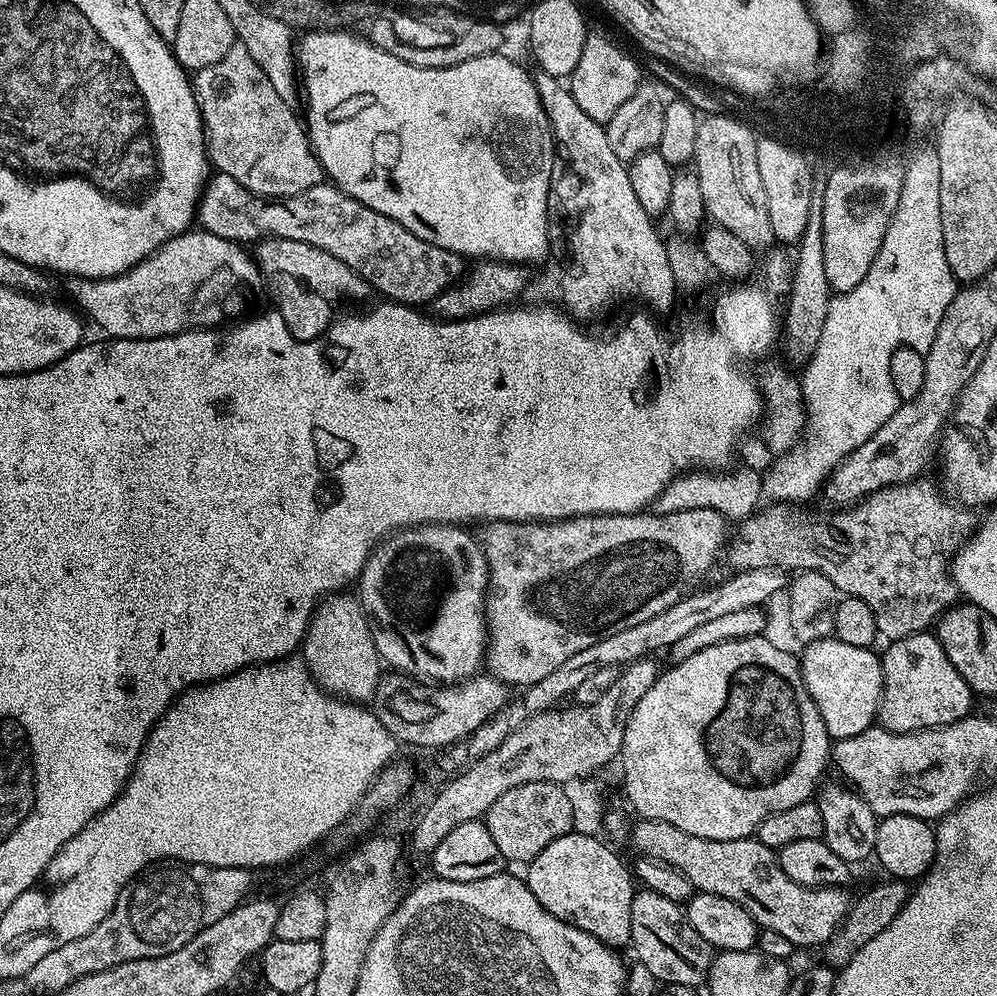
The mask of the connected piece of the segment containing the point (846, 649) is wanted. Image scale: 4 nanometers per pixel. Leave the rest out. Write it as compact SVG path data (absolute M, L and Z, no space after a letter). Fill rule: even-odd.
M835 638L803 645L798 656L800 673L833 741L854 738L854 734L862 734L877 723L884 679L881 657L874 653L872 648L850 646Z

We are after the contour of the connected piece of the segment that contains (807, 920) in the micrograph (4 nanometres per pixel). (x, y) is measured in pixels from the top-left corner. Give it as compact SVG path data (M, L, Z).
M637 819L630 828L632 844L641 857L658 860L678 870L692 883L696 892L718 894L738 902L756 919L760 928L769 928L790 938L797 949L819 949L838 930L850 907L844 888L803 888L794 878L786 878L777 853L761 840L711 840L694 838L670 822Z

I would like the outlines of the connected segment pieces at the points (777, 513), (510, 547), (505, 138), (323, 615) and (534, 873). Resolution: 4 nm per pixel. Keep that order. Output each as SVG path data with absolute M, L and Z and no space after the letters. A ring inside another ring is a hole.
M924 479L883 488L854 504L828 510L832 512L799 512L799 507L784 502L769 503L765 512L757 511L739 525L741 528L737 532L735 529L726 548L726 560L728 556L736 570L776 567L821 572L834 582L837 593L862 598L862 602L874 610L877 633L883 639L885 636L885 641L927 632L939 620L941 612L961 599L960 589L952 580L950 561L960 545L972 535L978 520L968 513L971 511L967 507L957 506L939 487L936 489Z
M686 509L678 513L666 513L664 515L653 514L651 511L645 510L643 512L631 512L630 514L614 514L613 516L573 516L566 520L550 520L547 522L517 522L514 520L493 520L487 525L488 528L484 532L484 540L482 536L482 547L484 549L484 557L488 563L488 590L486 599L484 601L484 615L488 622L488 642L486 651L484 653L484 664L486 665L487 675L492 676L496 680L501 680L504 684L509 686L527 686L534 682L542 682L542 678L546 678L546 674L551 674L553 670L558 670L558 666L562 662L566 662L568 658L573 657L574 654L580 650L585 650L588 646L593 646L596 642L602 641L608 635L616 634L620 630L629 629L630 626L635 626L640 622L647 622L655 615L662 614L667 607L674 606L676 602L682 599L688 593L693 593L705 583L703 581L708 576L708 571L716 564L716 559L721 559L722 553L726 548L726 541L730 536L730 528L728 532L729 521L721 513L715 512L712 509Z
M323 30L324 32L308 32L304 37L299 37L298 47L296 48L296 58L298 61L298 76L302 81L302 92L308 95L308 120L306 116L306 131L308 140L312 144L312 153L318 158L318 162L324 168L325 177L331 183L335 184L350 198L354 198L358 202L362 202L366 206L370 206L370 210L378 210L378 214L386 214L386 218L394 218L394 222L398 222L402 226L406 226L406 230L410 230L410 234L414 234L418 238L422 238L426 242L430 242L434 246L442 246L442 250L450 250L456 252L462 258L487 258L489 260L508 261L512 264L531 265L531 260L536 260L540 255L549 251L548 243L548 226L546 223L546 205L548 203L548 191L550 190L550 182L552 181L552 164L556 160L556 146L552 143L552 130L548 127L548 119L542 110L542 104L538 98L536 84L533 77L524 70L520 64L515 64L510 57L505 54L493 54L490 56L479 56L478 58L470 58L466 62L458 62L454 66L446 66L445 68L423 68L422 66L414 66L410 62L402 62L402 58L398 58L394 54L390 54L386 50L382 50L378 46L374 46L372 41L363 35L355 36L352 32L342 32L343 30Z
M333 594L317 604L304 635L302 659L314 682L329 696L363 705L376 695L382 675L382 661L374 646L372 628L368 625L364 607L359 599L352 597L351 600L344 595L348 594Z
M573 830L562 838L554 838L527 865L526 883L554 918L586 930L603 944L617 950L630 941L630 906L634 895L634 876L628 868L603 844L584 832Z

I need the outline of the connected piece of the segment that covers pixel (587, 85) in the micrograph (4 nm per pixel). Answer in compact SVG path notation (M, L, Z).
M590 34L582 46L582 54L578 58L578 66L574 66L570 77L570 87L574 102L594 122L607 125L610 118L628 101L630 94L642 83L640 68L636 60L628 52L623 52L612 40L604 36Z

